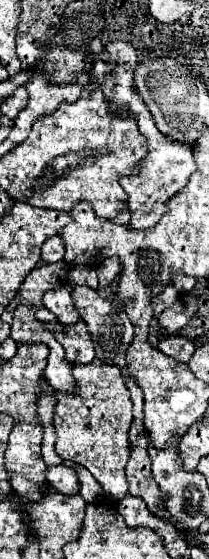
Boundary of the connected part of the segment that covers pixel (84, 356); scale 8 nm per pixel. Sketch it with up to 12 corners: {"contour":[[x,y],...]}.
{"contour":[[83,322],[63,326],[55,338],[69,364],[89,364],[93,342]]}

